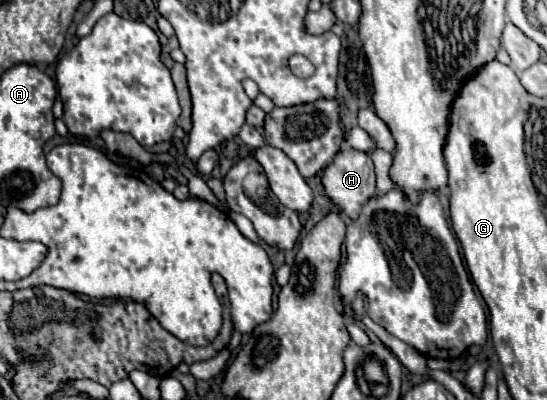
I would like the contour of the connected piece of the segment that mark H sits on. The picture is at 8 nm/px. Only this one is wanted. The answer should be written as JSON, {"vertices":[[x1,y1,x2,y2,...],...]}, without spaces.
{"vertices":[[341,150,333,162,323,170,323,186,327,196,339,204,341,212,349,218,357,218,361,212,361,206,373,196,375,192,375,174,373,174,373,160,369,154,359,150]]}

